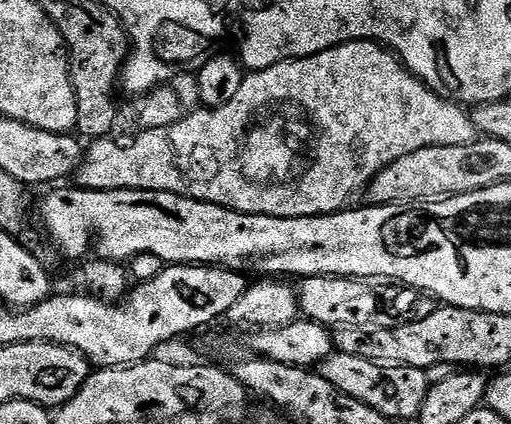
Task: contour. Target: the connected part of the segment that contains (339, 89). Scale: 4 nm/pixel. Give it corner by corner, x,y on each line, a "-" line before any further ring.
343,41
340,45
330,47
321,53
309,57
295,57
282,63
274,63
274,67
266,67
249,72
245,76
238,95
217,109
197,108
183,116
180,121
169,126
145,128
131,138
126,145
119,145
113,139
96,139
87,146
80,168
74,174
74,181
81,189
97,189
98,191
114,191
115,189
145,189
146,191
166,191
177,193
190,199
209,201
227,209
250,215
270,215
271,217
325,217
328,213
339,213
349,208
355,193
363,194
368,184
394,159
402,159
402,155
410,155
410,151
422,151
422,147
454,146
458,143
470,143
477,140
478,130
472,122
469,110
457,102
448,100
435,93
404,65
404,62
391,49
376,41

